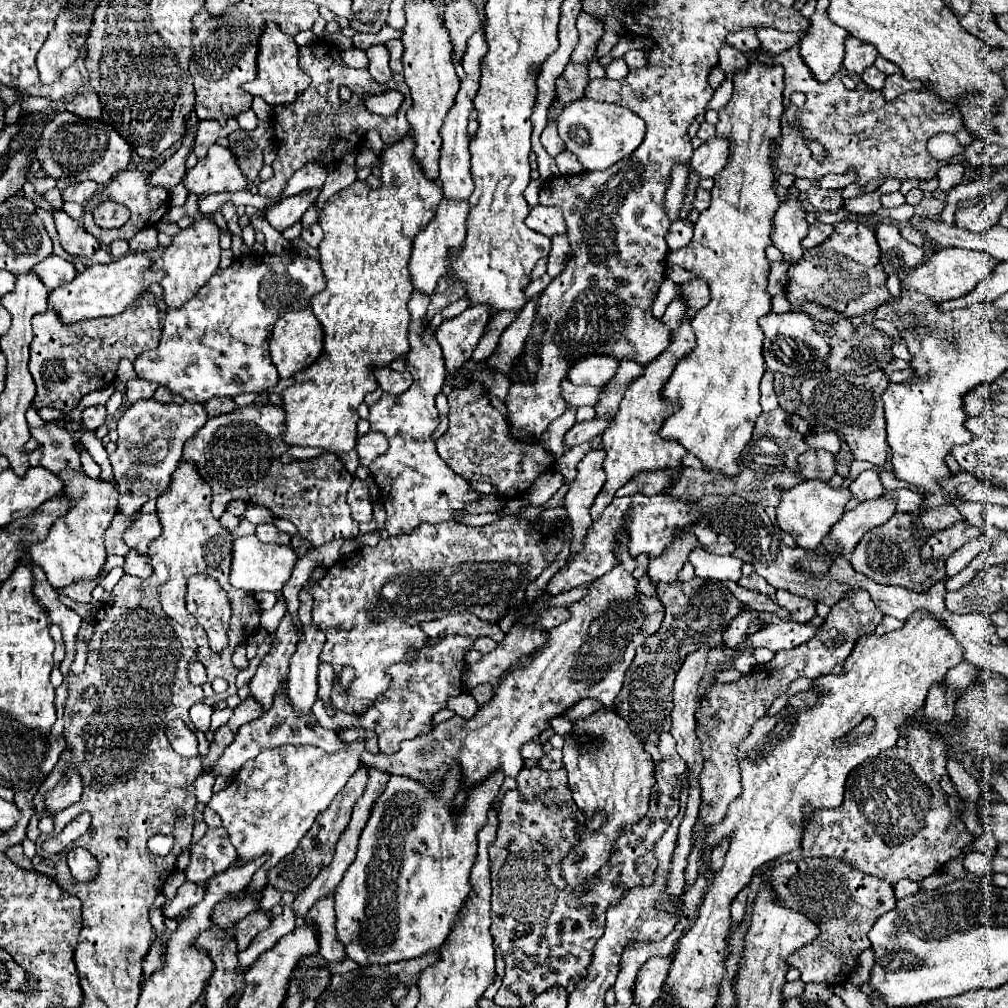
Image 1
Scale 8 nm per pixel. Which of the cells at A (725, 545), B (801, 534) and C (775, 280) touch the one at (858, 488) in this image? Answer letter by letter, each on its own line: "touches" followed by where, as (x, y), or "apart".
A: apart
B: touches (849, 487)
C: apart

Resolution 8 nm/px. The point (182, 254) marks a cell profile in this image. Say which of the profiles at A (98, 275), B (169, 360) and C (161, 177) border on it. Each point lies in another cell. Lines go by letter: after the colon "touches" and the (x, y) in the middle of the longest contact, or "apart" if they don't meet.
A: touches (162, 271)
B: touches (194, 292)
C: apart

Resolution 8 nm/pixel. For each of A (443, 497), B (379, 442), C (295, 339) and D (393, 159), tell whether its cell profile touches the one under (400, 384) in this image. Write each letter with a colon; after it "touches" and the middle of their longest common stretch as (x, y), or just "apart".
A: touches (406, 390)
B: apart
C: apart
D: touches (375, 377)

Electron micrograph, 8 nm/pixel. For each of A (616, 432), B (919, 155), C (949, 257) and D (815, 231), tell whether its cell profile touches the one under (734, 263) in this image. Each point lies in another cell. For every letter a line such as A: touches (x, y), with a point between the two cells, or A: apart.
A: touches (668, 400)
B: touches (782, 97)
C: apart
D: apart

